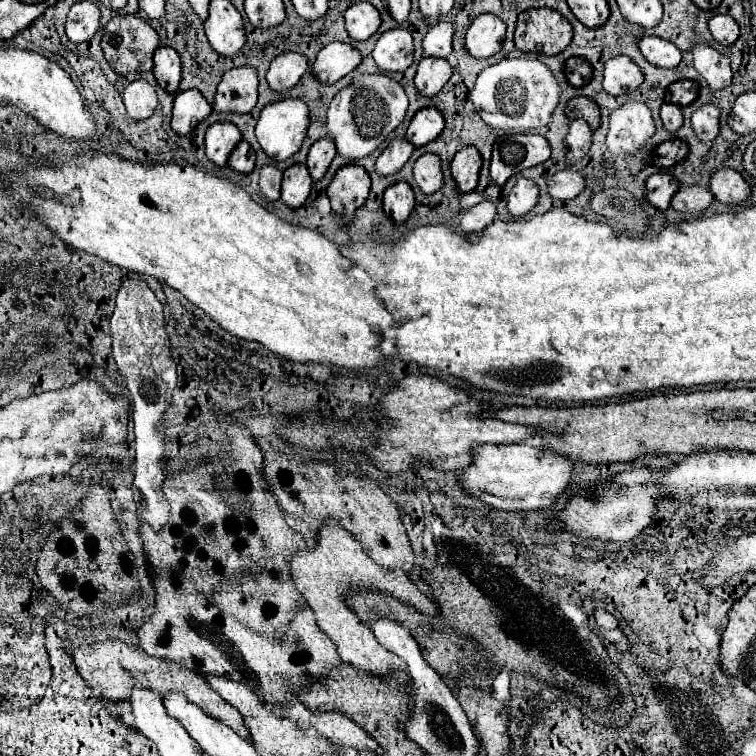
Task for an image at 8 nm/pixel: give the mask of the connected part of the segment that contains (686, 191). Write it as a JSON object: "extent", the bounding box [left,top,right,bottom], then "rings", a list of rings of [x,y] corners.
{"extent":[671,186,713,214],"rings":[[[681,186],[679,192],[671,200],[671,208],[687,214],[695,214],[699,210],[705,210],[713,200],[713,194],[709,188],[701,186]]]}

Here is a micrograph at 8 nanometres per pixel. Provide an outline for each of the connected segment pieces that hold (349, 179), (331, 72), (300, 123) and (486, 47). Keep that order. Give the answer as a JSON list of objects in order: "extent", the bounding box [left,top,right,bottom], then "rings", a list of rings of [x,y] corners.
[{"extent":[327,164,371,222],"rings":[[[349,164],[337,170],[333,182],[327,188],[331,208],[345,222],[349,222],[357,208],[361,208],[369,196],[371,180],[361,166]]]},{"extent":[311,42,361,84],"rings":[[[331,42],[323,46],[311,68],[313,76],[323,84],[335,84],[361,64],[361,54],[345,42]]]},{"extent":[255,100,309,162],"rings":[[[281,100],[261,110],[255,136],[263,152],[279,162],[299,152],[307,126],[309,110],[303,100]]]},{"extent":[465,14,505,58],"rings":[[[493,14],[477,16],[465,36],[465,48],[473,58],[489,58],[501,50],[505,24]]]}]

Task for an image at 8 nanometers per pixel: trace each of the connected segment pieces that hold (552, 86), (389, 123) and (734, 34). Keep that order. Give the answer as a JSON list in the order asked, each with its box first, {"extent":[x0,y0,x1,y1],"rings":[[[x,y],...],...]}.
[{"extent":[471,58,559,130],"rings":[[[505,58],[487,66],[471,92],[471,102],[481,120],[491,128],[521,128],[533,130],[545,126],[559,100],[559,86],[551,70],[539,60],[531,58]]]},{"extent":[327,74,407,162],"rings":[[[363,74],[353,78],[329,104],[327,110],[327,136],[333,138],[337,154],[349,162],[361,160],[375,152],[379,144],[405,120],[407,96],[399,82],[385,74]]]},{"extent":[709,14,739,46],"rings":[[[717,14],[709,20],[709,32],[723,46],[731,46],[739,38],[737,22],[725,14]]]}]

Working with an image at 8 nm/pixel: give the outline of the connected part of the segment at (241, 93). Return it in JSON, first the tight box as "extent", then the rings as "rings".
{"extent":[213,66,257,114],"rings":[[[241,66],[223,74],[217,88],[213,110],[249,114],[257,104],[257,72],[255,68]]]}

